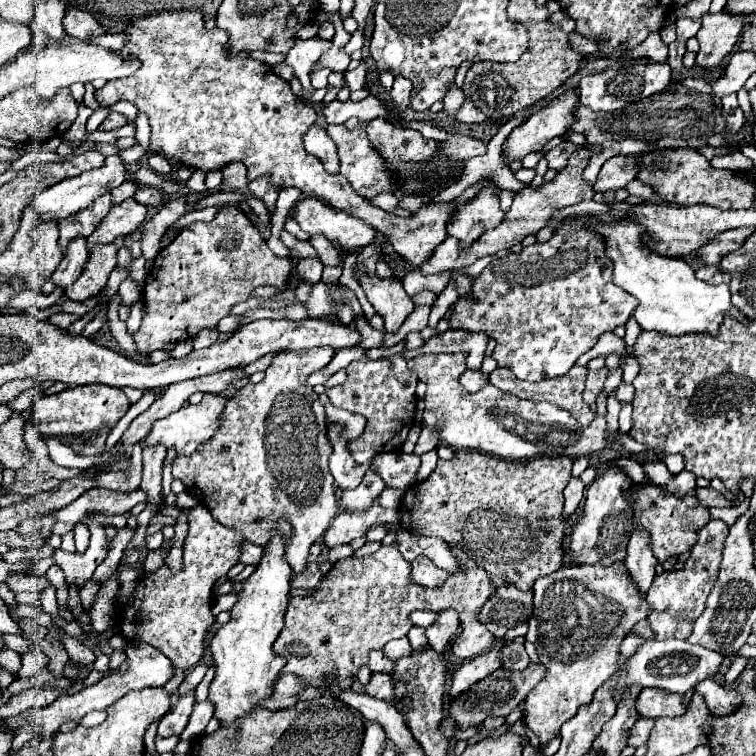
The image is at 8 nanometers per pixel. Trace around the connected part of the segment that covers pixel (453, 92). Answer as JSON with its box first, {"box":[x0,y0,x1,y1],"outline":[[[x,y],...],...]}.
{"box":[444,84,466,114],"outline":[[[454,84],[454,86],[450,86],[450,90],[446,92],[446,98],[444,98],[444,108],[450,112],[450,114],[454,114],[462,104],[464,104],[464,100],[466,100],[466,96],[464,96],[464,92]]]}

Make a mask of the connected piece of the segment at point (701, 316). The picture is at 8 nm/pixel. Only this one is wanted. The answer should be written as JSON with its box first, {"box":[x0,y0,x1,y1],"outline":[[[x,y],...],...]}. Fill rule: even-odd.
{"box":[592,222,750,336],"outline":[[[620,222],[594,226],[592,230],[598,230],[598,234],[602,234],[606,240],[606,256],[614,264],[614,282],[638,300],[634,318],[642,326],[642,330],[656,330],[670,336],[718,334],[726,316],[732,316],[738,322],[750,322],[730,302],[728,284],[712,286],[704,280],[698,280],[692,266],[688,266],[684,260],[658,256],[646,246],[642,246],[642,226],[632,222]]]}

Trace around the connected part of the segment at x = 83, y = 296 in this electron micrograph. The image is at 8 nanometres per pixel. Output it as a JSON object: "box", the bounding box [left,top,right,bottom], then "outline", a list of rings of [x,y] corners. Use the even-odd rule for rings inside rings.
{"box":[66,244,116,302],"outline":[[[94,244],[88,256],[88,262],[78,276],[76,282],[66,286],[66,296],[74,302],[84,302],[88,298],[94,298],[100,294],[100,290],[106,286],[106,280],[110,272],[116,266],[116,246],[110,244]]]}

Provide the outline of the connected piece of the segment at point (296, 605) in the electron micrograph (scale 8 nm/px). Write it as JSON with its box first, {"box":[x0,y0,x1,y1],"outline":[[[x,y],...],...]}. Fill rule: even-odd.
{"box":[274,542,496,692],"outline":[[[392,542],[390,546],[382,546],[378,552],[364,556],[364,558],[350,556],[350,558],[338,560],[332,566],[332,570],[322,578],[322,582],[318,584],[314,596],[292,598],[288,602],[288,610],[284,616],[284,628],[274,642],[274,652],[286,658],[286,666],[282,672],[292,672],[292,674],[300,676],[302,680],[306,680],[306,684],[318,686],[324,692],[328,692],[328,686],[324,684],[324,680],[326,680],[326,674],[334,670],[342,688],[352,686],[352,676],[358,672],[360,664],[368,662],[370,650],[380,650],[388,640],[404,638],[408,634],[408,630],[412,628],[408,614],[412,610],[438,612],[438,610],[454,608],[458,612],[459,620],[462,622],[462,632],[452,643],[451,649],[454,655],[460,659],[471,660],[480,652],[484,652],[486,648],[490,648],[494,642],[494,636],[486,630],[486,626],[482,622],[478,622],[476,612],[484,606],[484,602],[490,598],[490,594],[494,594],[496,586],[490,586],[490,574],[486,574],[486,570],[482,570],[482,566],[478,566],[460,546],[454,546],[452,550],[454,550],[458,562],[462,562],[462,570],[458,574],[448,576],[448,580],[440,588],[426,588],[426,586],[410,584],[410,568],[412,566],[408,560],[402,558],[396,542]]]}

